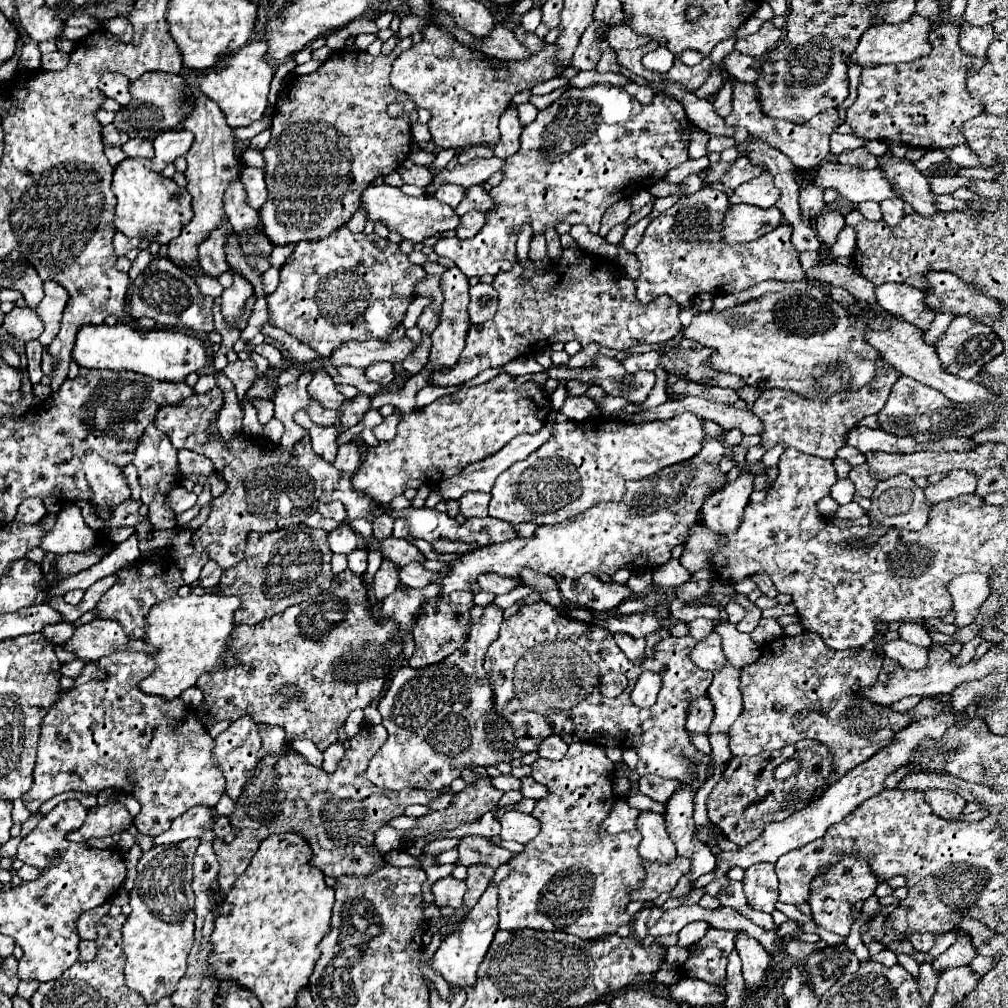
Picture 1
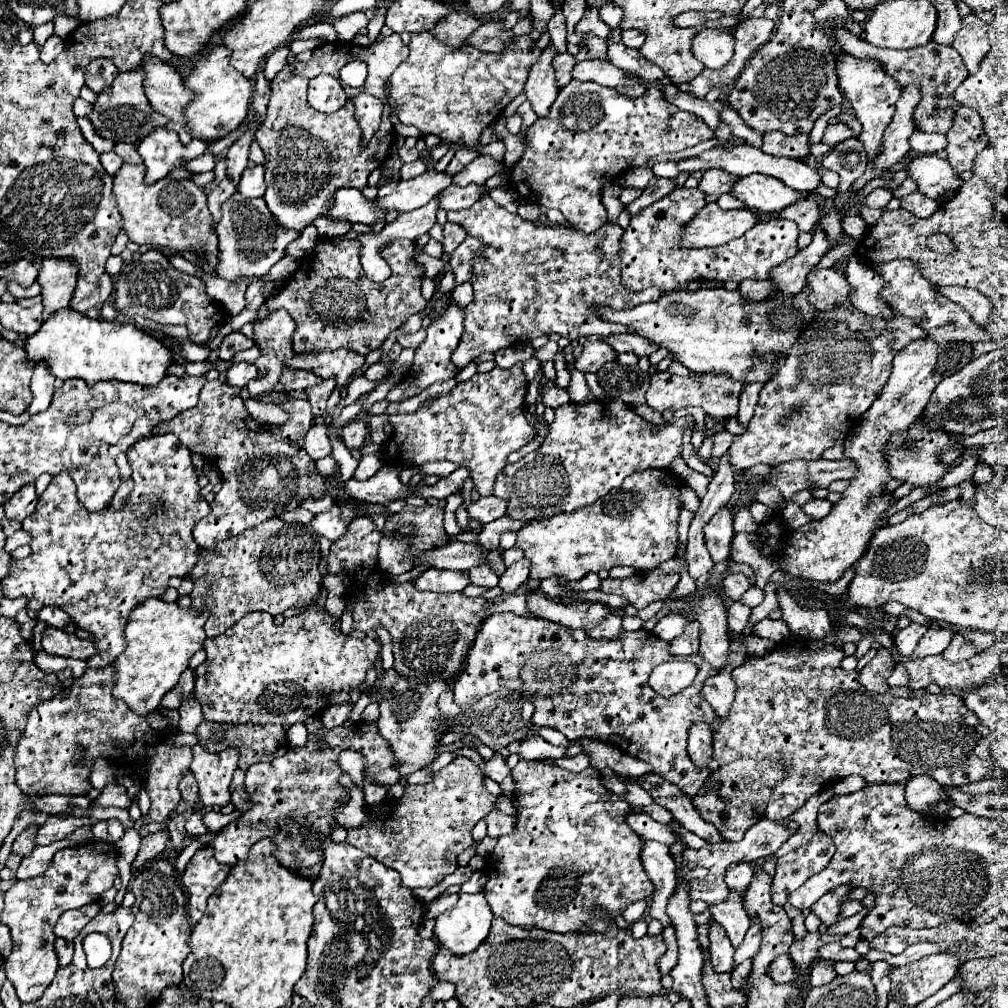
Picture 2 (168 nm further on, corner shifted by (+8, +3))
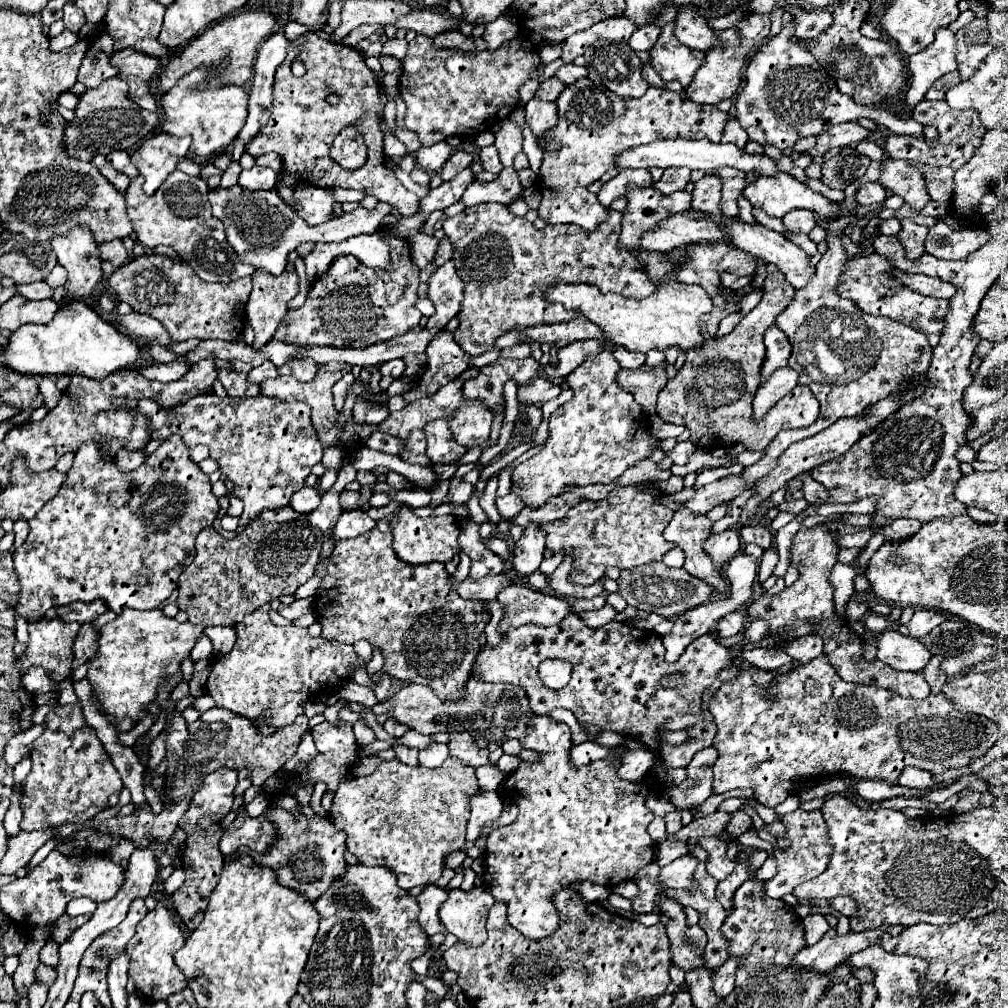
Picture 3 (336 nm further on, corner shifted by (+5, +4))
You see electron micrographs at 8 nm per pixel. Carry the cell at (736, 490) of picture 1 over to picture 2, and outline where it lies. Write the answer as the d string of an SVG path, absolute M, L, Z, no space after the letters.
M722 509L704 527L704 541L714 563L722 563L730 553L730 541L734 537L732 523L732 513L728 509Z

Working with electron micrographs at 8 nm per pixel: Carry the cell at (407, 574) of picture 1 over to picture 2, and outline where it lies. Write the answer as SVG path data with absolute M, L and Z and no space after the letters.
M428 569L418 579L414 579L414 585L420 591L438 591L438 593L450 593L450 591L462 591L470 585L470 579L464 571L448 571L448 569Z

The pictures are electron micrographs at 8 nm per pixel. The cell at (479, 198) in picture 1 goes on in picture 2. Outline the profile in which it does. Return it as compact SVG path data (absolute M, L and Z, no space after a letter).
M482 197L468 209L450 211L450 223L458 223L466 229L468 235L474 235L482 241L482 253L472 261L472 277L470 285L474 289L474 301L464 307L464 333L456 351L452 353L452 363L458 367L466 367L472 359L480 357L480 353L496 353L498 349L518 345L522 341L530 341L542 335L558 333L568 337L570 341L588 337L588 335L614 335L614 333L630 333L630 327L614 325L600 319L590 307L610 305L614 309L628 309L660 299L660 291L650 287L638 293L630 293L620 283L620 237L622 227L618 223L606 223L602 229L594 233L582 233L566 225L554 227L536 227L534 223L522 219L520 215L508 213L504 207L496 205L490 197Z

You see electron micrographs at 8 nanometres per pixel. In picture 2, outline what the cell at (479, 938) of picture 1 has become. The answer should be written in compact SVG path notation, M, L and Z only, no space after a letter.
M460 893L458 903L436 917L434 935L440 947L454 951L456 955L466 955L488 937L492 917L484 893Z

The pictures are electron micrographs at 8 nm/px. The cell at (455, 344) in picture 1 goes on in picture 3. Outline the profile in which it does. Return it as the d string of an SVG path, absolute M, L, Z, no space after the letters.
M447 328L439 330L433 336L425 354L427 364L423 368L423 374L417 378L415 390L403 394L407 402L413 402L421 396L431 396L433 392L437 392L437 388L445 386L447 382L455 380L461 372L465 372L471 362L471 358L457 346L453 332Z

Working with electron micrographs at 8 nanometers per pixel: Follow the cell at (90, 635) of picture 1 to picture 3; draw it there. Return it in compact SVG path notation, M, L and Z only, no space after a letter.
M37 620L29 622L29 642L27 652L19 660L21 674L37 664L43 666L53 682L63 682L71 672L73 662L73 642L79 634L79 624L53 620Z

